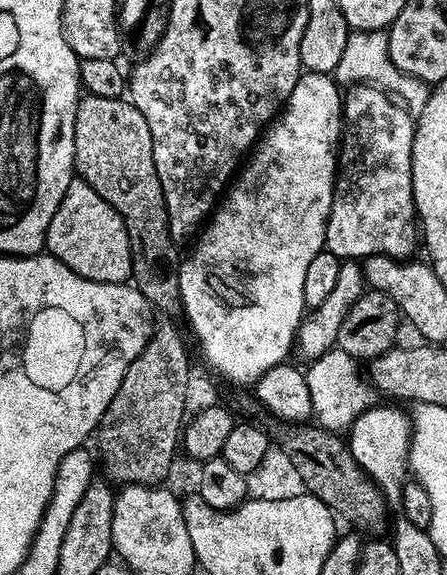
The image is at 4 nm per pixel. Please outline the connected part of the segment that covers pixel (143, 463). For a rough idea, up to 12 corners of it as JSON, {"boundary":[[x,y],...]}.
{"boundary":[[162,319],[96,430],[111,482],[175,468],[192,376]]}

